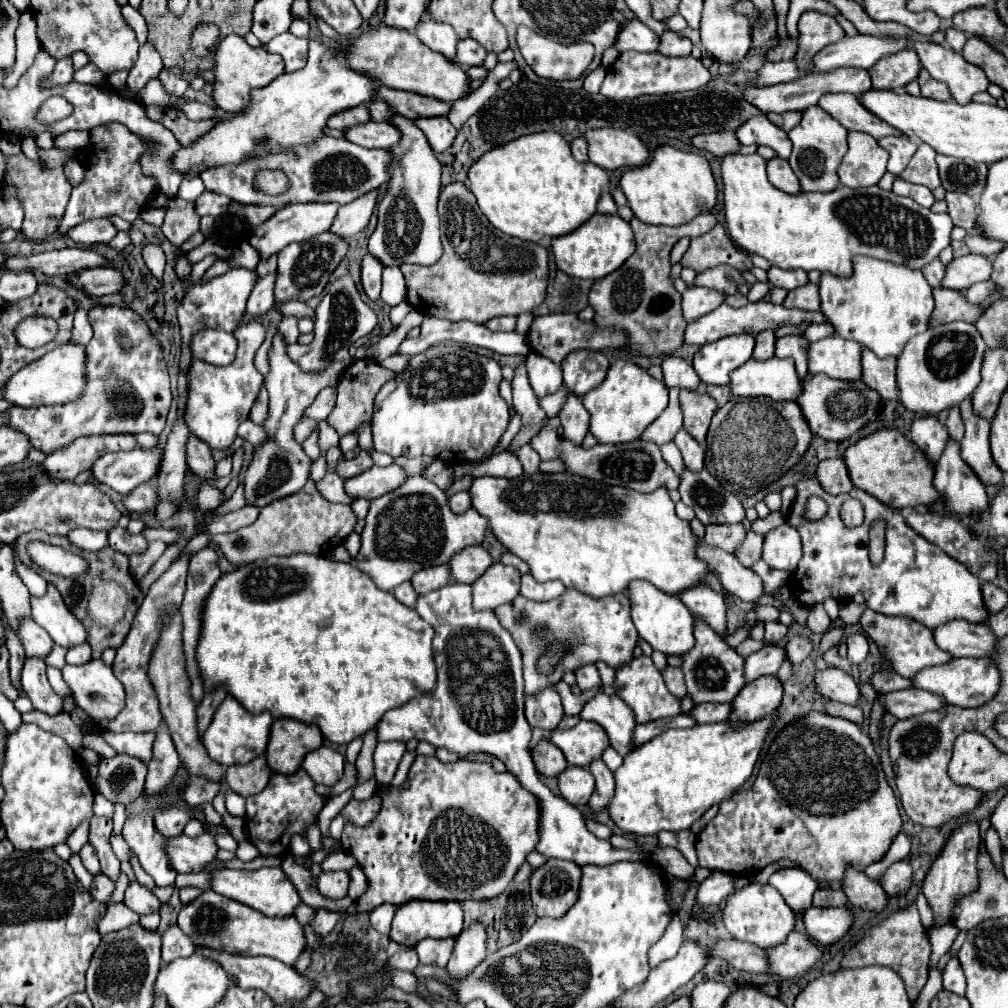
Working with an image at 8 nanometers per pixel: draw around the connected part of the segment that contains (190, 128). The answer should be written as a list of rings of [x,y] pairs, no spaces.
[[[145,106],[145,108],[149,112],[149,118],[165,124],[181,144],[189,144],[189,140],[195,140],[195,136],[201,136],[201,132],[207,132],[215,124],[215,120],[191,122],[175,108],[159,108],[159,106]]]

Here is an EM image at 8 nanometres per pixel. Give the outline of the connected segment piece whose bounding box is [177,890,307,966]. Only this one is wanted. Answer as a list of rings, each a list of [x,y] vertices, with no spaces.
[[[207,890],[197,900],[183,906],[177,924],[197,948],[211,948],[215,952],[237,956],[269,956],[289,966],[295,966],[307,948],[305,930],[293,916],[289,920],[273,920],[247,904],[217,894],[215,890]]]

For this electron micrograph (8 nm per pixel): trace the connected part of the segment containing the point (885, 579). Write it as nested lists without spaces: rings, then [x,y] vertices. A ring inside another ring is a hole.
[[[815,476],[801,480],[797,484],[797,498],[787,516],[787,524],[799,530],[803,542],[803,558],[795,570],[799,578],[795,580],[793,590],[797,600],[805,606],[815,606],[827,596],[843,602],[855,592],[863,590],[865,602],[871,610],[885,616],[907,616],[931,630],[951,620],[981,624],[991,616],[981,598],[981,582],[965,568],[965,564],[949,558],[923,536],[917,536],[917,532],[905,524],[899,510],[881,504],[877,498],[859,488],[853,488],[849,494],[831,496],[821,488],[821,484],[817,484]],[[813,494],[823,498],[829,506],[821,520],[805,518],[805,506]],[[849,498],[861,500],[865,508],[865,534],[863,524],[857,528],[847,528],[841,520],[841,504]],[[875,520],[885,520],[885,558],[879,566],[873,566],[869,560],[869,532]]]

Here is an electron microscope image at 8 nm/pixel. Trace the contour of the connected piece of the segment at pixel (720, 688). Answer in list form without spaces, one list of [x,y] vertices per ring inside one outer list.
[[[695,624],[695,646],[683,656],[681,670],[685,672],[687,692],[693,696],[695,704],[703,702],[731,702],[745,686],[745,658],[725,644],[721,636],[709,632],[705,624]]]

